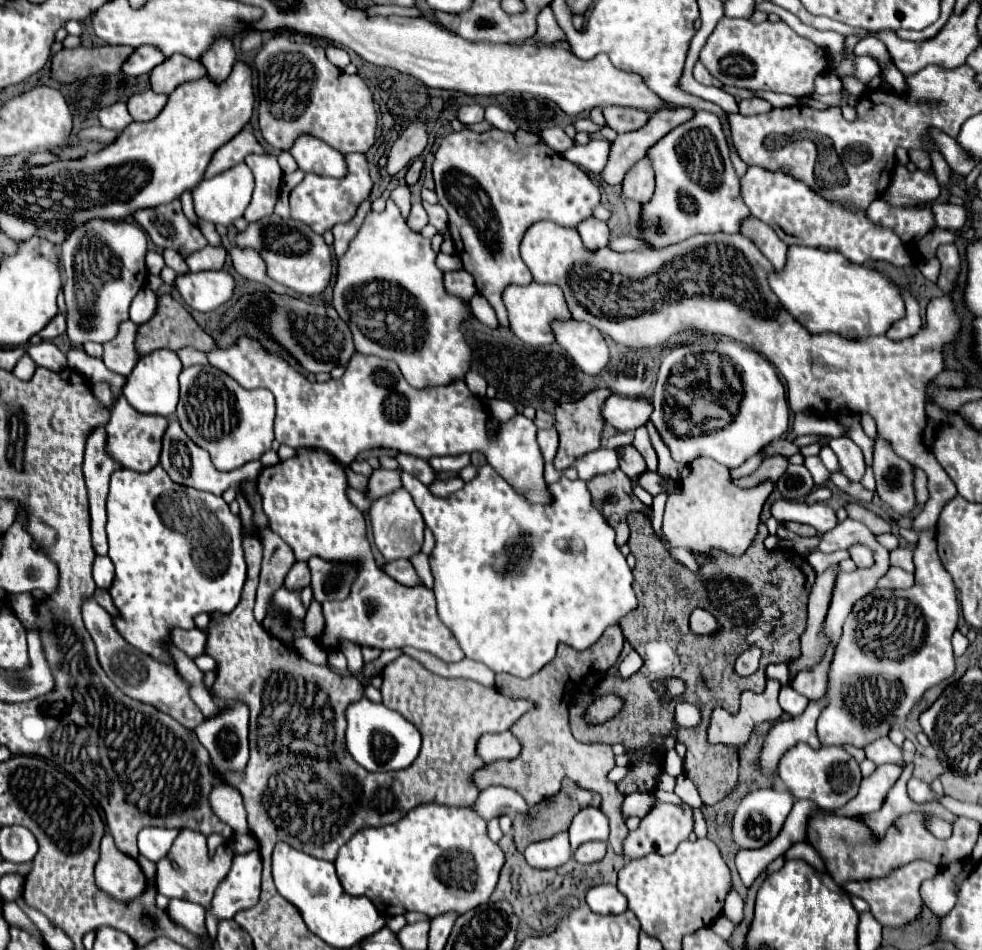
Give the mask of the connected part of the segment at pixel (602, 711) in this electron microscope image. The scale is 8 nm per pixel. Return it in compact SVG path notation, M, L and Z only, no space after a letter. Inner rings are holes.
M603 695L591 701L587 707L587 715L590 715L592 724L602 724L611 719L623 709L623 699L619 695Z

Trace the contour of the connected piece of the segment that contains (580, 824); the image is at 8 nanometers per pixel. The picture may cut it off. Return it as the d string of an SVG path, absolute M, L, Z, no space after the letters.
M583 807L571 827L569 827L569 837L571 837L571 847L573 851L585 843L585 841L607 841L609 837L609 821L607 815L599 807Z

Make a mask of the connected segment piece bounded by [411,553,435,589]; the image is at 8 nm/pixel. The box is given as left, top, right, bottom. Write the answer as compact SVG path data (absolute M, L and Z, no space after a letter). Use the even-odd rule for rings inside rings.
M419 553L419 555L411 557L411 563L415 565L415 571L419 573L419 577L423 577L423 583L425 583L425 587L433 589L433 583L435 583L435 581L433 581L431 569L427 569L427 565L429 565L429 559L427 559L427 555Z

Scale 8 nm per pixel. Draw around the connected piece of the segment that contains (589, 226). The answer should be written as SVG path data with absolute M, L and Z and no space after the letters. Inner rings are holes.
M597 217L583 219L583 221L577 225L577 231L579 231L585 247L591 249L591 251L595 251L595 249L599 249L599 247L605 247L607 241L609 241L607 223L605 223L605 221L599 221Z

